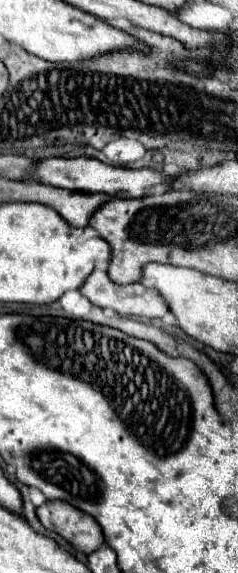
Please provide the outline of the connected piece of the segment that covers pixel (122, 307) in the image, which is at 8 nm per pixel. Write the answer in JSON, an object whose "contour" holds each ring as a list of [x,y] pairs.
{"contour":[[[94,270],[80,292],[100,308],[114,308],[120,316],[140,316],[140,318],[162,318],[168,314],[166,300],[156,294],[156,290],[144,284],[120,286],[112,282],[106,270]]]}

